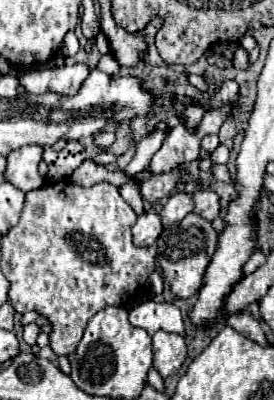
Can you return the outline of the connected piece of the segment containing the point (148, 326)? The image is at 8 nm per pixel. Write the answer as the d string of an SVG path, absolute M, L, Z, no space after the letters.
M154 300L142 302L130 310L130 322L132 326L144 328L150 336L156 334L158 330L186 336L180 310L170 302L154 302Z

